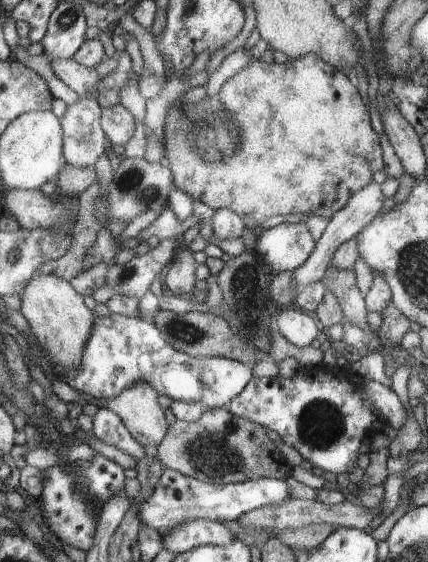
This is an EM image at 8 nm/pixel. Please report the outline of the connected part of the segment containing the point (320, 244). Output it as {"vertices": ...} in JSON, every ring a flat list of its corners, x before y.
{"vertices":[[372,182,370,186,366,186,364,190,359,190,358,193,352,196,351,200,344,205,344,208,340,209,329,220,322,238,315,244,315,248,308,260,300,268,296,268,294,272,291,272,294,276,294,280,292,280,294,286,303,289,308,284,315,283,324,278,326,268,328,268,328,264,331,264,332,256,339,249,340,244,344,244,346,240,354,238,382,210,384,200,385,196,382,192,382,186,376,182]]}

